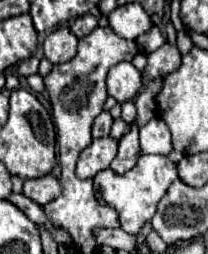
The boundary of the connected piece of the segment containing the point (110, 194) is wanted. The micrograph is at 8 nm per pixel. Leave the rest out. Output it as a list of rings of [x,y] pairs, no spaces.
[[[142,154],[138,164],[134,166],[134,170],[126,172],[126,176],[114,176],[114,172],[110,172],[110,168],[106,168],[94,176],[94,184],[96,184],[96,188],[102,190],[102,202],[114,206],[120,212],[122,230],[126,230],[130,234],[138,234],[142,224],[154,216],[160,198],[166,194],[168,186],[176,178],[178,178],[176,164],[168,156]]]

